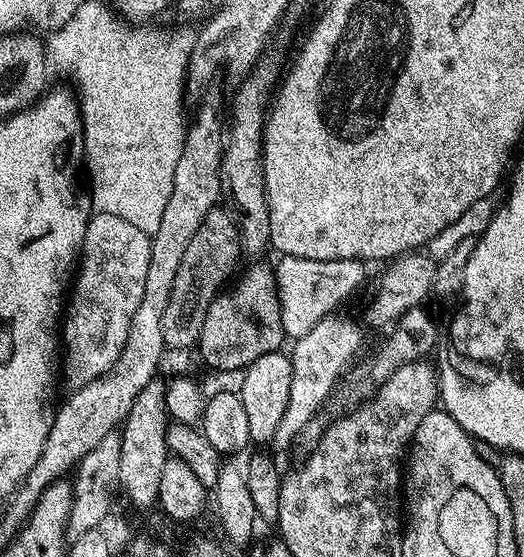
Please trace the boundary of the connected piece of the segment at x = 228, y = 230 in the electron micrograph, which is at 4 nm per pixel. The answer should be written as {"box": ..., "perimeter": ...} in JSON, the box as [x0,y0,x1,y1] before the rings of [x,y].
{"box":[160,208,241,351],"perimeter":[[[215,208],[207,215],[182,254],[181,265],[178,266],[165,313],[160,321],[164,347],[169,351],[193,349],[199,343],[206,310],[223,289],[222,284],[233,272],[238,258],[241,259],[239,225],[231,213],[226,214],[221,210]]]}

